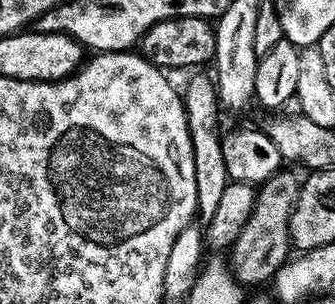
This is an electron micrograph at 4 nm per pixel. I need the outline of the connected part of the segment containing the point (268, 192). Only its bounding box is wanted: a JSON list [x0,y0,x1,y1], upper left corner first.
[232,170,300,285]

